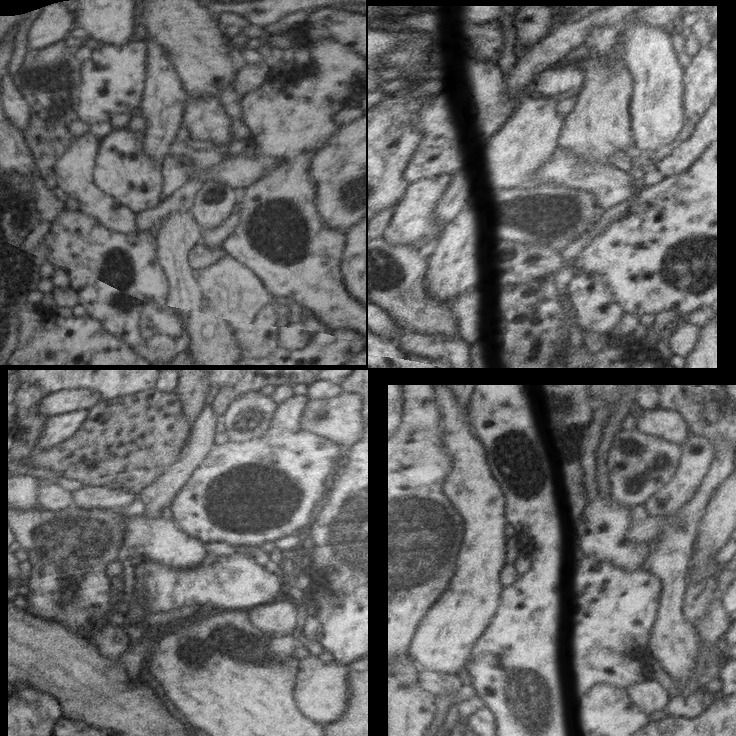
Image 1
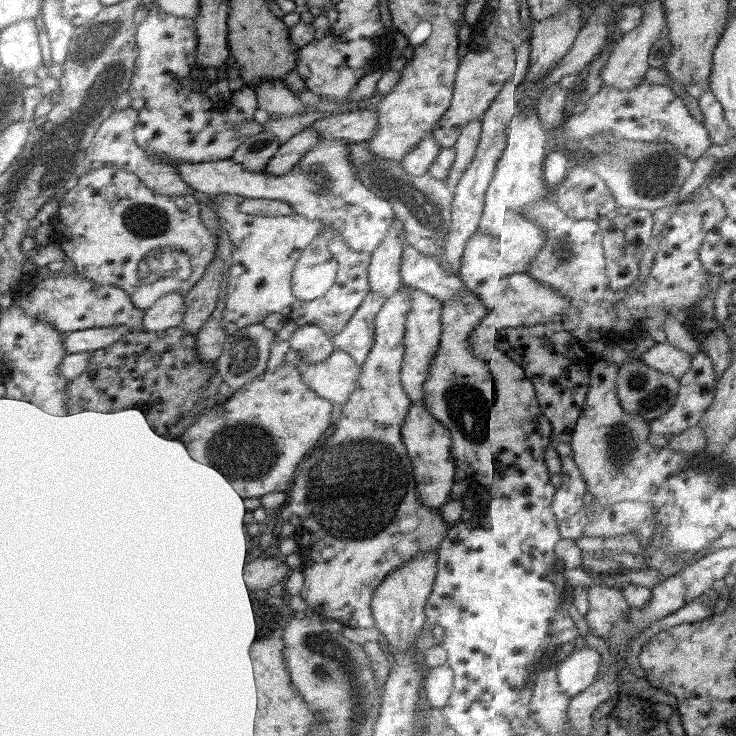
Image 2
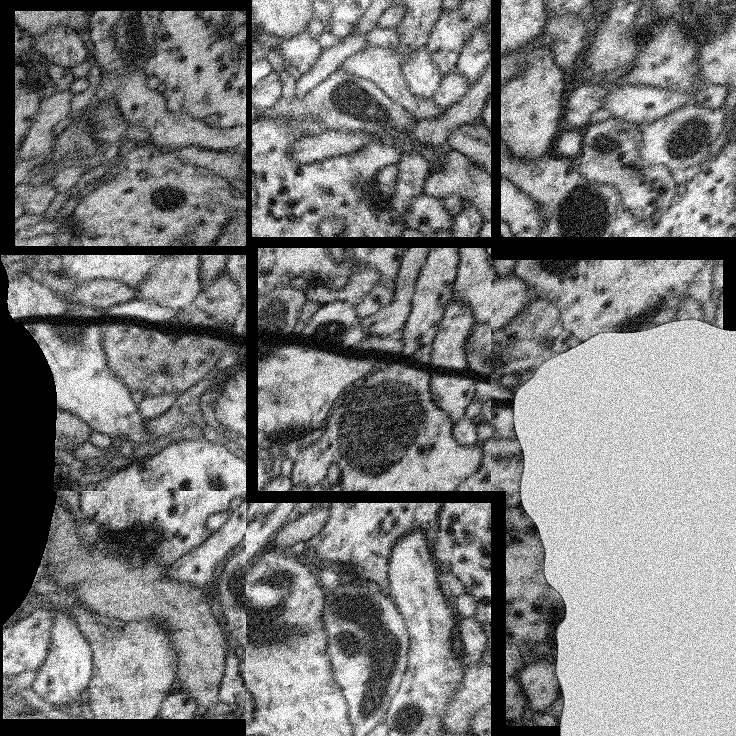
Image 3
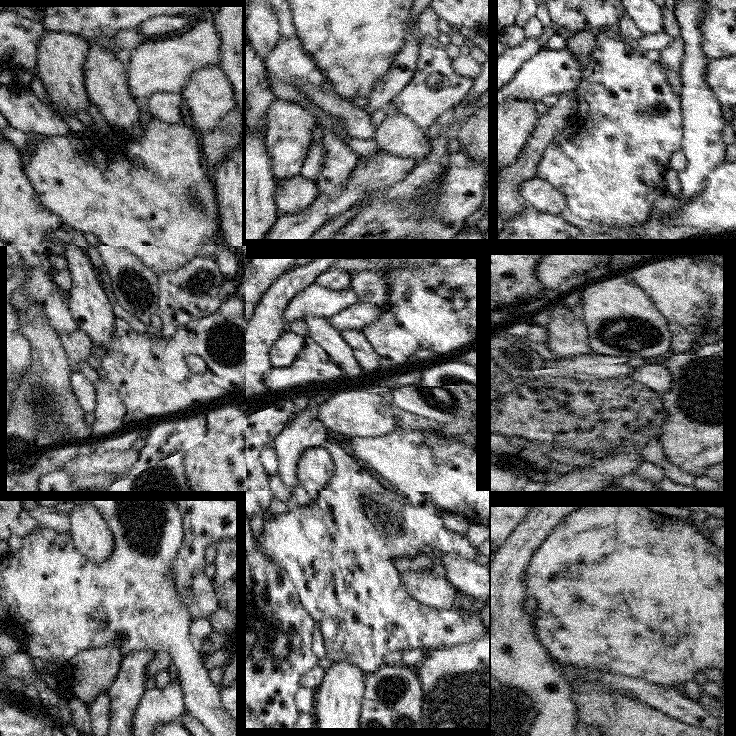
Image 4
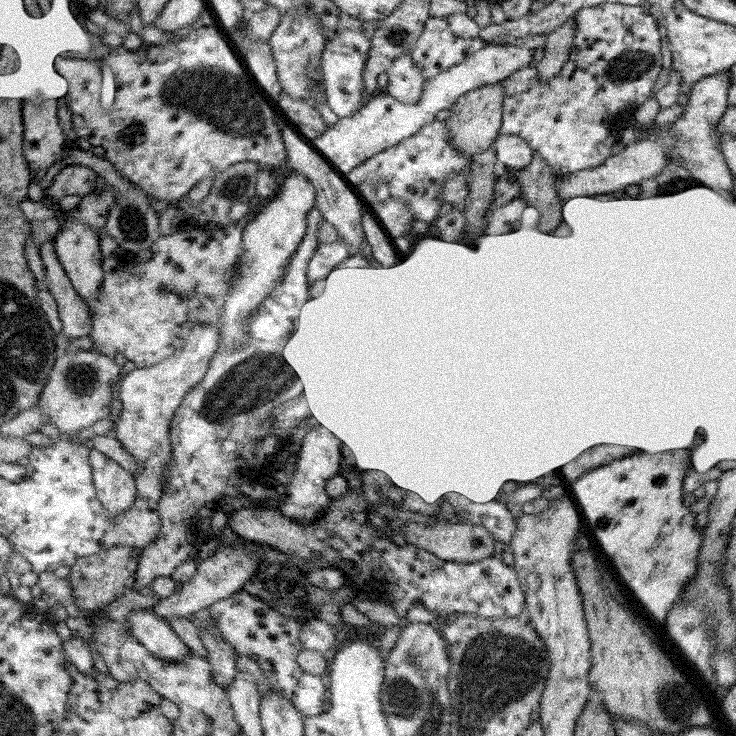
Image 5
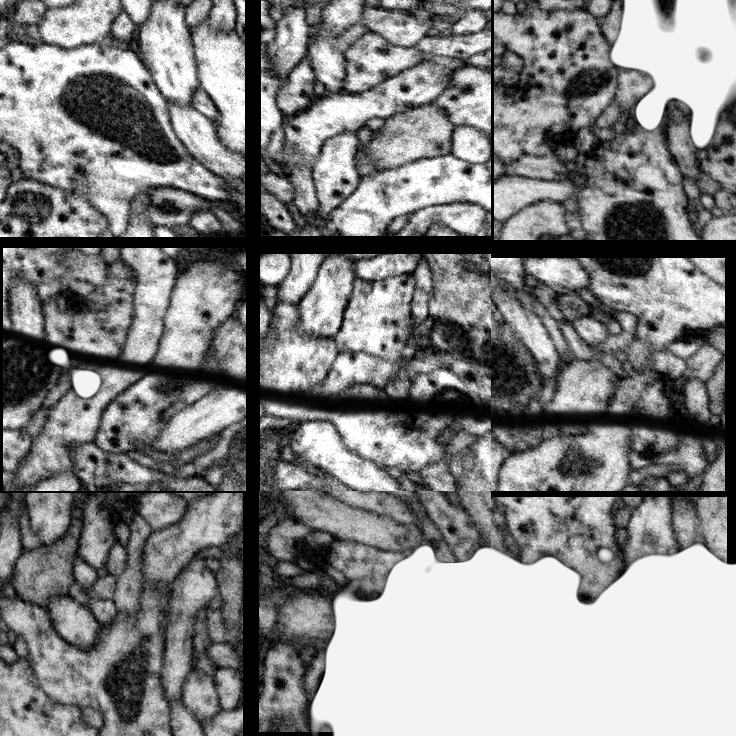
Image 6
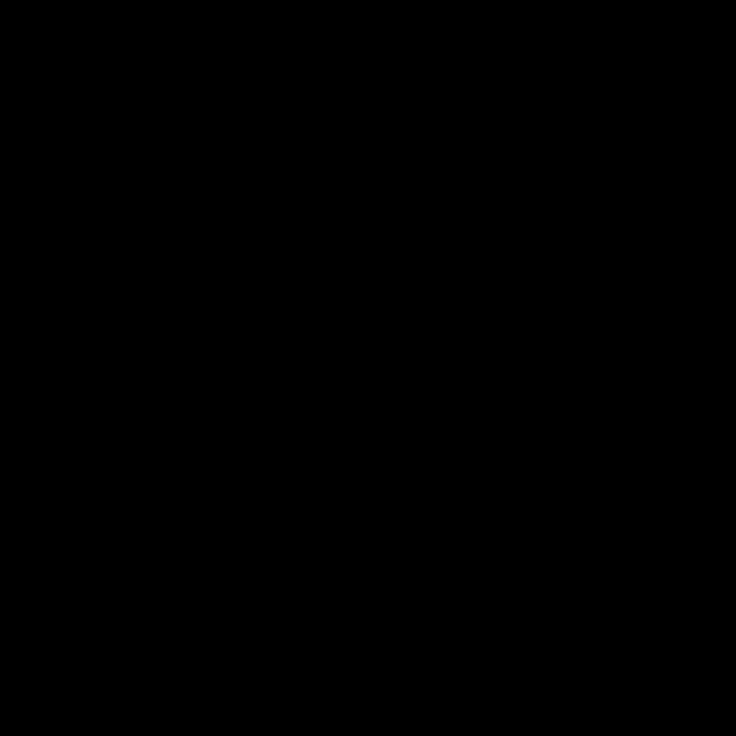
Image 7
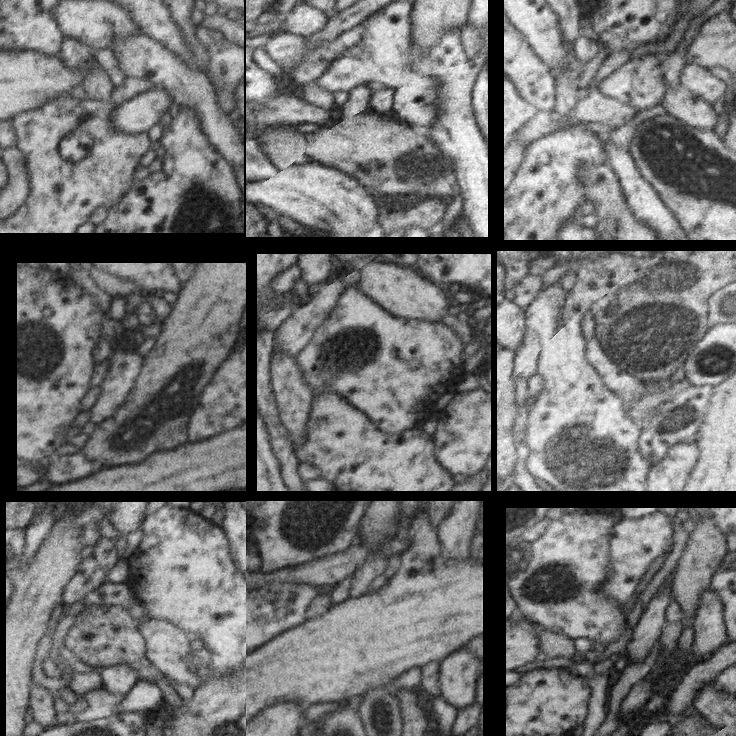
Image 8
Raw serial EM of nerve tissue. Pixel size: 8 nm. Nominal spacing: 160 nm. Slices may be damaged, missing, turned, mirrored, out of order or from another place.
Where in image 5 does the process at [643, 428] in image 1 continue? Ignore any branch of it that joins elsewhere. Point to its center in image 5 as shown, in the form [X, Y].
[80, 391]

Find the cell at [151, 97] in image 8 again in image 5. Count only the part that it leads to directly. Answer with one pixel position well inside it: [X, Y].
[155, 635]

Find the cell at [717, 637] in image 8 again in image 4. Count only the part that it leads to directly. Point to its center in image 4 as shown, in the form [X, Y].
[542, 197]

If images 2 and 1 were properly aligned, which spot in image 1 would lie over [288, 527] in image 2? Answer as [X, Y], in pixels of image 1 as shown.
[308, 566]

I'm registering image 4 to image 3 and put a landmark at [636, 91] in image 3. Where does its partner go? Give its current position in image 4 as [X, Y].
[166, 236]

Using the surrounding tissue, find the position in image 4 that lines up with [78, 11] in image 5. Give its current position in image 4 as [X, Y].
[21, 80]

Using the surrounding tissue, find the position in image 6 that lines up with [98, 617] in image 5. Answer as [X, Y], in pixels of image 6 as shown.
[36, 628]

